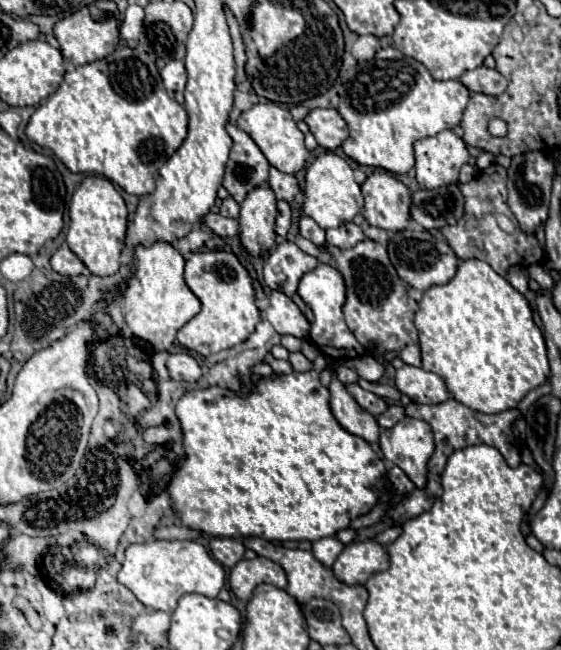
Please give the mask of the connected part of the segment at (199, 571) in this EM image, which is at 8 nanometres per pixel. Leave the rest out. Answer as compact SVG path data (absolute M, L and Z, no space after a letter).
M146 541L126 549L118 581L128 587L144 607L172 613L178 599L186 593L216 597L224 587L226 573L224 567L212 559L208 549L196 541Z

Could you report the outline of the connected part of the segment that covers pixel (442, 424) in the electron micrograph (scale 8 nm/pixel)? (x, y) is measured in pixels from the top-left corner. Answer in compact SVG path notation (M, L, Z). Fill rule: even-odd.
M448 399L448 401L438 403L438 405L418 405L418 403L410 403L406 407L406 415L430 423L430 427L434 431L436 453L428 461L428 473L432 477L438 477L442 473L442 467L446 467L446 459L456 449L462 449L462 447L468 447L468 445L480 445L480 443L498 449L502 453L502 457L506 459L506 463L510 463L510 467L518 467L522 463L520 461L520 451L514 449L514 445L504 445L504 439L508 435L512 435L512 423L520 415L518 409L508 409L508 411L496 413L496 415L484 415L484 413L478 413L478 411L470 411L462 403L458 403L456 399Z

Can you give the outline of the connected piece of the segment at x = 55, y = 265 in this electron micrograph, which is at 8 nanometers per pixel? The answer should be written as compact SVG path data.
M62 243L50 257L50 265L60 275L80 275L84 269L84 263L70 251L66 243Z

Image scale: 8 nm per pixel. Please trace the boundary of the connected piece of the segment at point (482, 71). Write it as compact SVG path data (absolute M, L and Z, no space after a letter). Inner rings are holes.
M484 65L472 71L466 71L460 77L460 81L468 87L468 91L486 93L486 95L500 95L508 87L508 81L496 69L488 69Z

